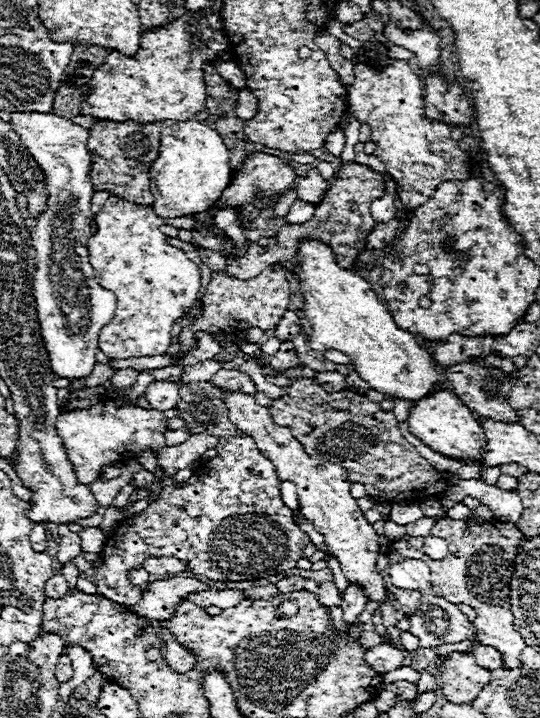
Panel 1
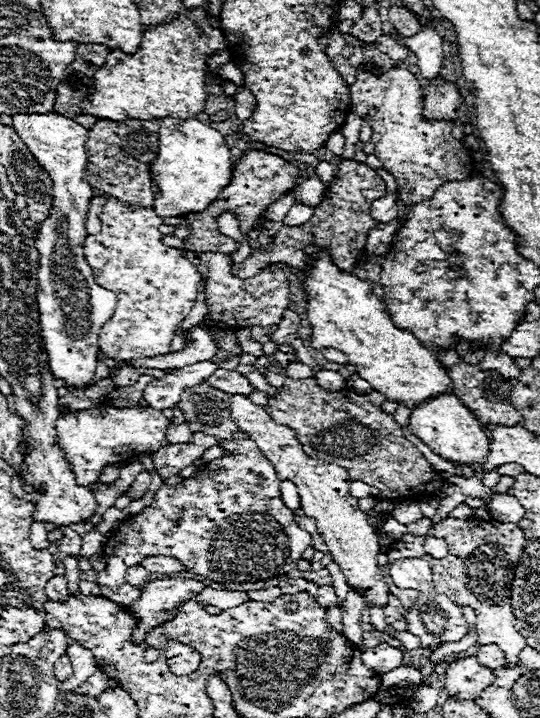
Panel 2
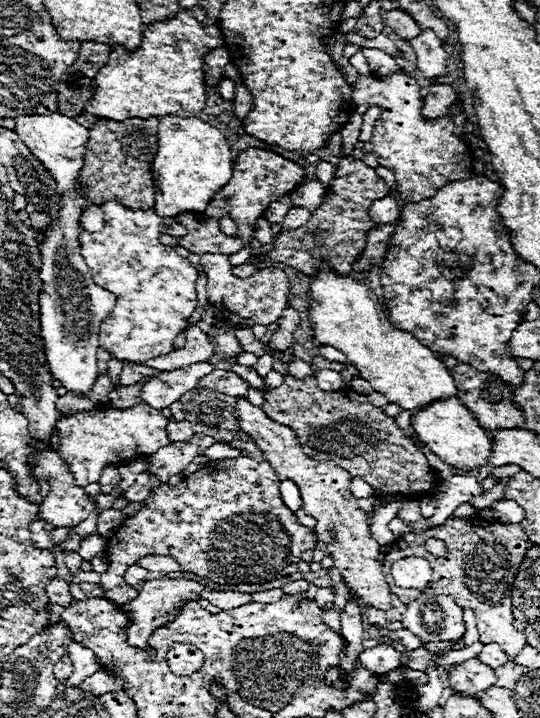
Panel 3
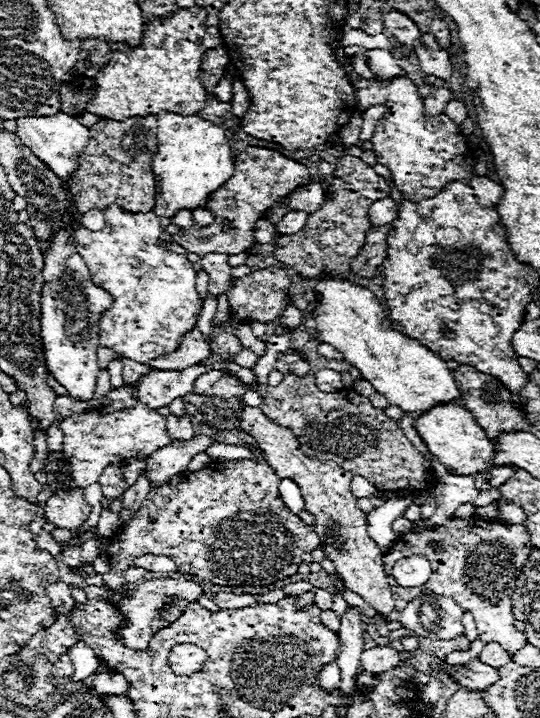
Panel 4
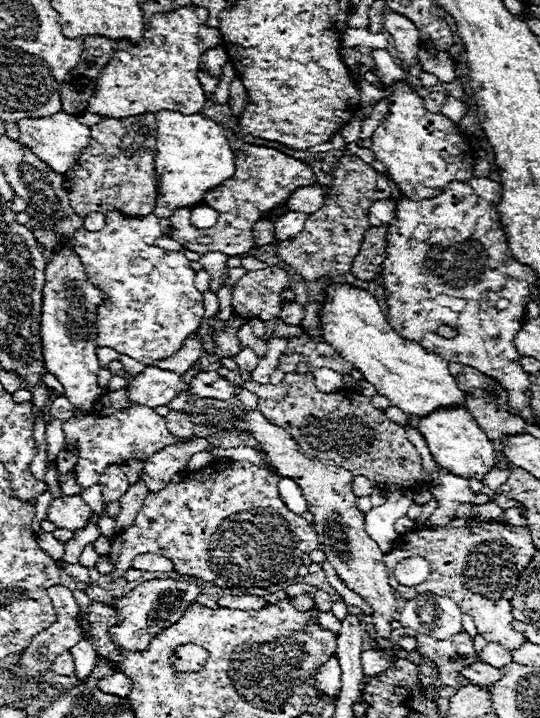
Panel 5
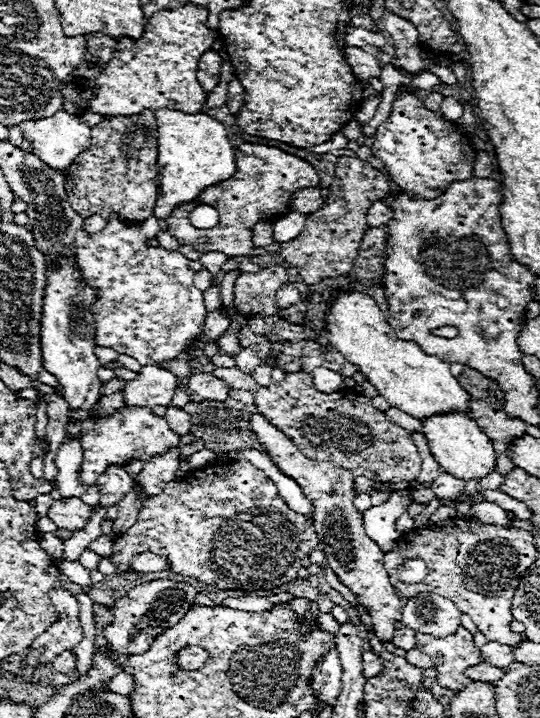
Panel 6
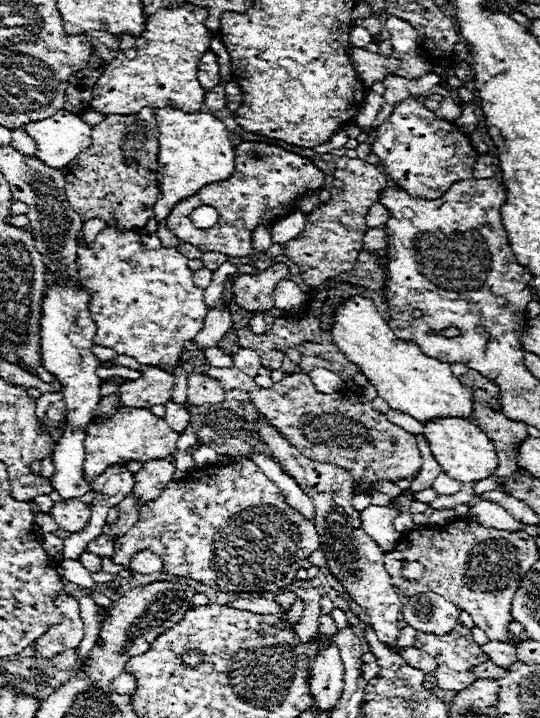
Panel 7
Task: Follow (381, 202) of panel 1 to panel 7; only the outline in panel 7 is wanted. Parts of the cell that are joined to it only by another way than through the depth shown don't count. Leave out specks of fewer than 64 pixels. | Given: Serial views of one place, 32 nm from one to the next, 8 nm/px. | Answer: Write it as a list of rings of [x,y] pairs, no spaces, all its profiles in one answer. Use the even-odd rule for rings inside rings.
[[[376,202],[366,214],[366,224],[368,224],[368,228],[378,228],[378,226],[384,226],[390,218],[392,218],[392,214],[380,202]]]

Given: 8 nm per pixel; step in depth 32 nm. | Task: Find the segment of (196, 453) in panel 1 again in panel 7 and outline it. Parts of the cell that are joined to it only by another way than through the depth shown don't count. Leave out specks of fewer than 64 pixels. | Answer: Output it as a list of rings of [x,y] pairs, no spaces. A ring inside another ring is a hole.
[[[174,454],[160,458],[160,460],[150,460],[144,462],[142,470],[136,474],[136,484],[134,484],[134,494],[140,504],[158,498],[164,486],[174,480],[174,470],[176,470],[176,460]]]

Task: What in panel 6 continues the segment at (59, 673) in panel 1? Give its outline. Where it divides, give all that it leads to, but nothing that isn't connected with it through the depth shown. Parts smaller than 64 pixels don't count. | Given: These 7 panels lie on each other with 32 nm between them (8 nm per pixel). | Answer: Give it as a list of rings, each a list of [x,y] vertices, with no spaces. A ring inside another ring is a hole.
[[[66,650],[64,654],[60,654],[60,656],[56,656],[52,660],[52,666],[54,666],[54,670],[58,670],[62,674],[68,674],[68,672],[76,670],[76,658],[74,658],[74,654],[70,650]]]

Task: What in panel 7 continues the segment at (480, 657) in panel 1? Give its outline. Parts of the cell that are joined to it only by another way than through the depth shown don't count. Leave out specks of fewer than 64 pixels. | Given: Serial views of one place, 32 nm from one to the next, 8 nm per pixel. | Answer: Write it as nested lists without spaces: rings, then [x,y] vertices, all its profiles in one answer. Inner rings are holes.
[[[488,642],[482,646],[482,652],[488,656],[488,660],[502,668],[508,668],[512,662],[516,662],[516,646],[508,646],[504,642]]]

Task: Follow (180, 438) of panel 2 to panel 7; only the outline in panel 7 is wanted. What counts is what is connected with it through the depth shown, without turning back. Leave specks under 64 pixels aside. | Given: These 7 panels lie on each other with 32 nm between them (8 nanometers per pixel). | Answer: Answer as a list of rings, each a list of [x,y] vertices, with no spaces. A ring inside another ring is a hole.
[[[170,400],[170,402],[166,402],[164,420],[168,422],[168,426],[172,426],[172,430],[176,430],[178,434],[182,434],[188,428],[188,424],[190,424],[190,414],[182,406],[178,406],[178,404],[174,404]]]

